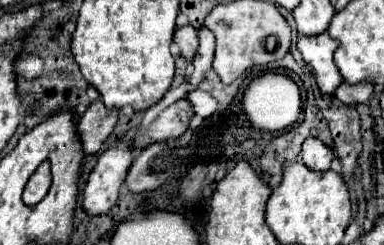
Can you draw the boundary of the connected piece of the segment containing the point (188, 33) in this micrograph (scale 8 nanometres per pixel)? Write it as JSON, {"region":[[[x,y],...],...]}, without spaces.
{"region":[[[183,25],[175,31],[175,43],[181,49],[181,55],[185,59],[193,59],[195,51],[197,51],[197,29],[193,25]]]}

